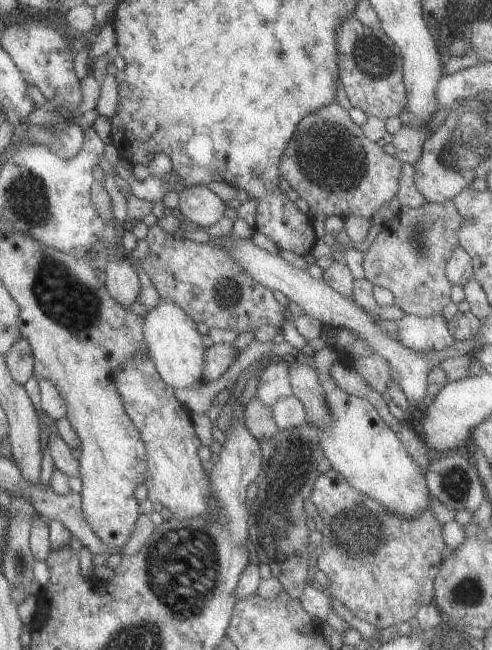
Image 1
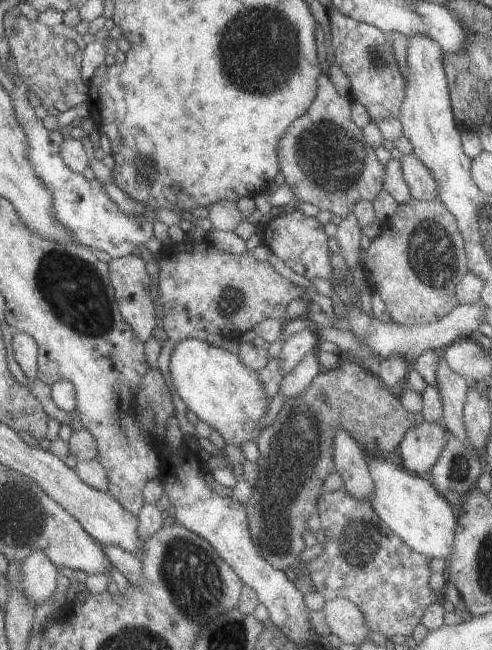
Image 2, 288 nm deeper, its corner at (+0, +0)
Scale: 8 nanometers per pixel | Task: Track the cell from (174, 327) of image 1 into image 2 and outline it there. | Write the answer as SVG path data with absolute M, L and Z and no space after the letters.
M203 336L173 342L169 356L169 380L173 384L173 392L177 392L187 410L191 410L199 422L205 422L219 432L225 444L239 446L241 442L249 442L259 436L257 422L263 418L269 404L255 372L243 368L235 354L209 346Z

